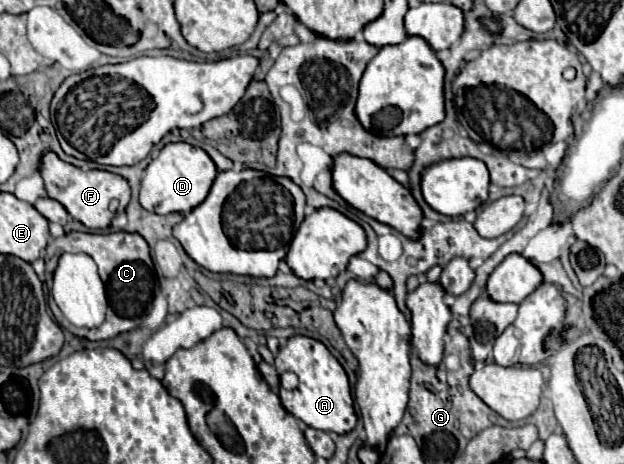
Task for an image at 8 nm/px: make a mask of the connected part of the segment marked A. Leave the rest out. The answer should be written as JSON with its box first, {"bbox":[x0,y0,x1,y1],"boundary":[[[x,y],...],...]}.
{"bbox":[274,337,357,435],"boundary":[[[291,337],[285,347],[279,349],[277,357],[274,360],[277,373],[293,371],[299,377],[299,387],[295,391],[279,391],[281,403],[287,413],[295,415],[301,419],[305,425],[321,431],[331,431],[337,435],[345,435],[355,429],[357,425],[357,413],[353,407],[353,397],[351,397],[351,387],[345,369],[341,363],[329,353],[329,349],[311,337]]]}

